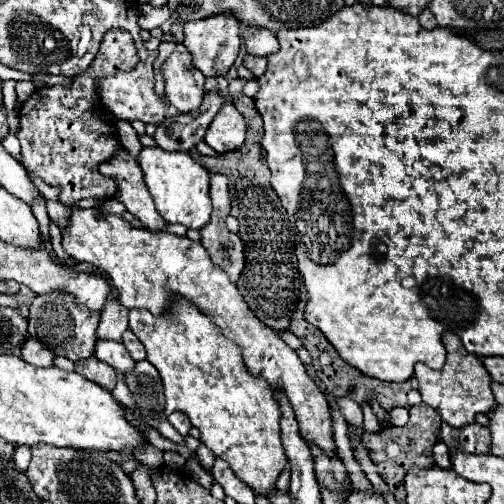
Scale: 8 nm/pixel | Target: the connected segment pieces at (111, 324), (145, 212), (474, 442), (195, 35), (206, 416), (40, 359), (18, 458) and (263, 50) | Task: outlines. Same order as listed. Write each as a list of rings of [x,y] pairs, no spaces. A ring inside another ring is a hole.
[[[110,298],[106,302],[106,308],[102,308],[100,312],[100,324],[96,334],[98,338],[120,342],[126,330],[128,330],[128,308],[124,308],[118,300]]]
[[[126,150],[118,152],[118,156],[112,156],[108,162],[102,162],[100,172],[118,182],[114,198],[122,202],[130,214],[134,214],[148,230],[164,230],[166,222],[152,204],[152,198],[144,186],[144,174]]]
[[[442,422],[440,438],[450,450],[464,450],[472,454],[486,454],[490,452],[490,430],[480,424],[468,424],[464,428],[452,428],[450,424]]]
[[[210,16],[184,26],[184,46],[192,54],[194,68],[204,76],[224,76],[232,68],[240,50],[240,22],[234,16]]]
[[[176,296],[160,316],[130,310],[130,330],[144,344],[146,360],[162,378],[166,408],[160,420],[174,410],[184,412],[202,432],[202,442],[214,456],[226,460],[238,478],[256,494],[274,492],[276,478],[288,462],[280,442],[280,408],[266,380],[248,372],[240,348],[182,296]]]
[[[26,338],[26,344],[22,344],[22,360],[30,362],[32,366],[50,366],[54,354],[42,344],[38,344],[38,340]]]
[[[16,446],[16,450],[14,450],[14,462],[16,462],[20,472],[24,472],[28,468],[30,458],[32,458],[32,452],[30,452],[28,446]]]
[[[246,28],[242,32],[242,40],[246,46],[246,52],[252,56],[268,56],[272,52],[278,52],[278,40],[276,34],[266,32],[266,28]]]

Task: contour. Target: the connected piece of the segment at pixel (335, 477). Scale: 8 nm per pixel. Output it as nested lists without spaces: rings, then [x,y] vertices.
[[[310,444],[312,458],[314,458],[314,472],[320,484],[326,484],[330,490],[340,490],[346,482],[348,474],[338,456],[326,456],[316,444]]]

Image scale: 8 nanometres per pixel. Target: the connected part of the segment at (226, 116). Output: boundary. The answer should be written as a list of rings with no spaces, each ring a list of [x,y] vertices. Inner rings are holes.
[[[232,102],[222,104],[218,114],[214,116],[204,142],[212,146],[216,152],[230,152],[244,144],[246,136],[246,122],[244,116],[234,108]]]

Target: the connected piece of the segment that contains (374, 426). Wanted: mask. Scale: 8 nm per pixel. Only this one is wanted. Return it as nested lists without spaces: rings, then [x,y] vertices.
[[[364,404],[362,406],[362,412],[364,412],[364,430],[366,432],[380,432],[384,426],[378,422],[378,418],[374,416],[374,412],[372,412],[372,408],[370,408],[370,404]]]

